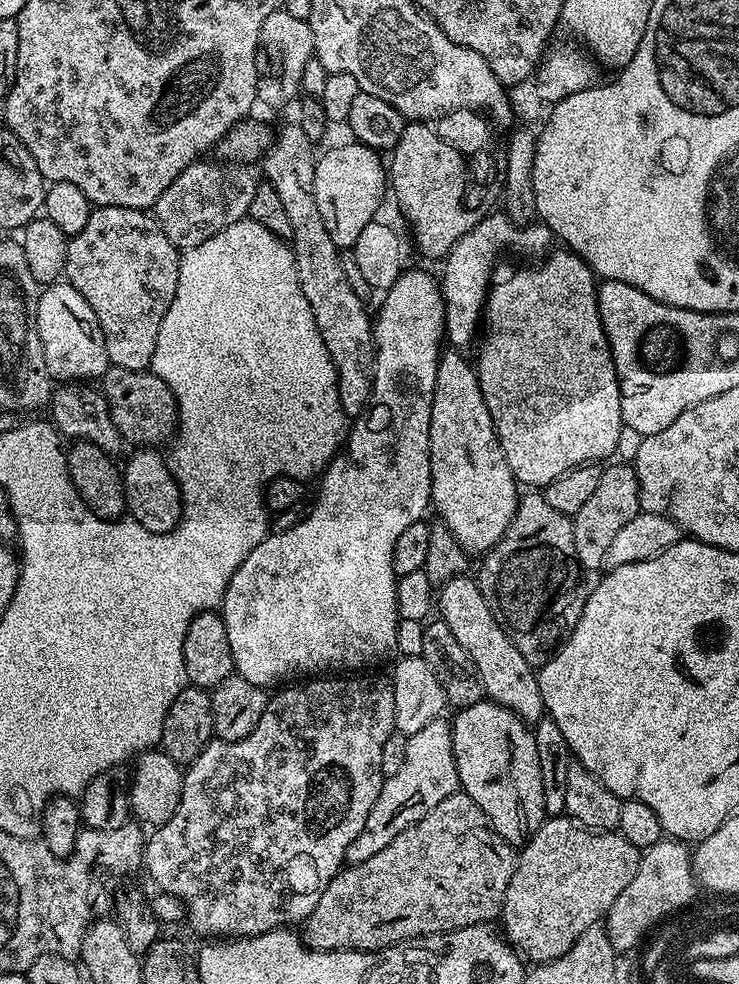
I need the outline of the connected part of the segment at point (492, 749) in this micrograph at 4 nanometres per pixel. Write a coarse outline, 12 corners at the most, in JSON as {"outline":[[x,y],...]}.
{"outline":[[487,698],[450,720],[462,791],[513,846],[546,819],[532,728]]}

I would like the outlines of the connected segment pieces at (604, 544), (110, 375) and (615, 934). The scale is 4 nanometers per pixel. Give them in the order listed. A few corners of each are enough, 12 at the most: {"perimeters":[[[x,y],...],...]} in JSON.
{"perimeters":[[[628,462],[609,463],[571,517],[576,561],[605,567],[618,530],[642,511]],[[109,367],[102,391],[132,446],[167,445],[175,394],[150,370]],[[662,838],[602,924],[630,951],[691,896],[692,852]]]}

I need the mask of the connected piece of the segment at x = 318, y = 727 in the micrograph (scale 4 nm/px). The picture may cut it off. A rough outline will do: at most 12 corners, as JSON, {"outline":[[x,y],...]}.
{"outline":[[284,686],[184,772],[143,871],[204,938],[299,925],[385,779],[394,690]]}

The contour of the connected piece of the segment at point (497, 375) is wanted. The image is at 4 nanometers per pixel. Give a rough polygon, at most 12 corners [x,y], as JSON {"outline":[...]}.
{"outline":[[571,250],[491,285],[476,377],[517,485],[622,430],[597,277]]}

